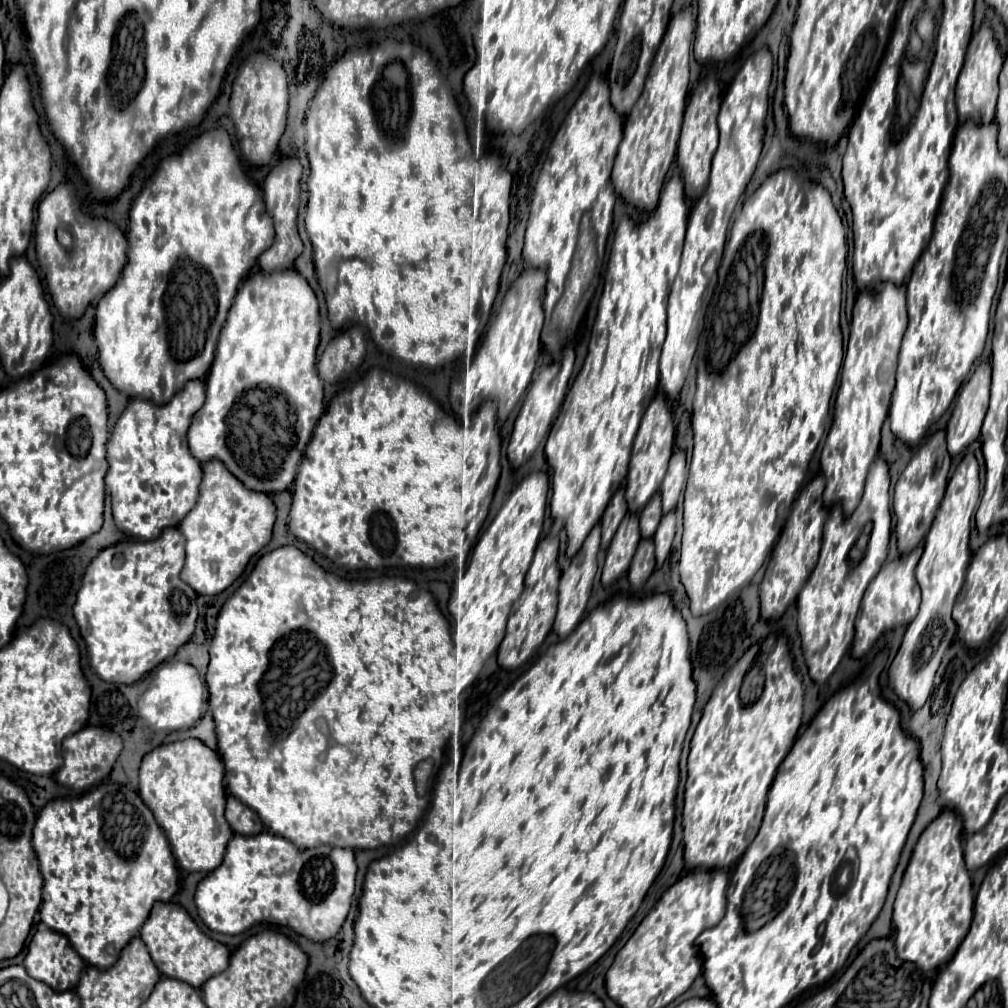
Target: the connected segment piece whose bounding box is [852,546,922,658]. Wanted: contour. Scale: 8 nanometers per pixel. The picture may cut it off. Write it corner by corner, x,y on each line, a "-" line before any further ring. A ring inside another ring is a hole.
922,546
912,550
908,556
902,556
898,560
884,564
878,576
870,582
862,598
860,614
856,618
856,636
854,636
854,646
852,646
854,658
862,658
884,632
894,630
898,626
908,626
912,618
916,618
918,608
920,608
920,588
914,576
914,568
920,556
922,556

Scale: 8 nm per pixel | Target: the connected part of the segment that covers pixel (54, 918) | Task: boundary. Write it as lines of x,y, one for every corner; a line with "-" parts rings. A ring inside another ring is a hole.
102,782
100,786
88,790
86,794
82,794
80,798
58,798
52,800
50,804
44,806
44,810
40,812
36,826
34,826
34,838
32,838
32,846
34,852
38,856
40,862
40,874
44,878
44,886
42,886
42,906
40,906
40,920
54,932
62,934
68,938
68,942
72,944
72,948
78,952
78,956
98,968
98,970
108,970
112,964
116,964
122,948
140,934
142,924
146,922
146,918
150,916
150,910
156,902
170,902
170,898
176,894
178,890
178,868
176,868
176,860
172,856
170,844
162,832
162,828
156,824
152,812
148,810
148,806
142,802
142,798
138,796
138,792
134,792
128,786
118,786
112,782

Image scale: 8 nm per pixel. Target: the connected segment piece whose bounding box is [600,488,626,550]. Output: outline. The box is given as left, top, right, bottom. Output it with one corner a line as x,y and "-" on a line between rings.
620,488
614,494
614,498
610,500
610,504
602,516
602,522
600,522
600,526
602,526
602,550
606,550
610,546
610,540
616,534
624,516
626,516
626,500
624,500
624,490

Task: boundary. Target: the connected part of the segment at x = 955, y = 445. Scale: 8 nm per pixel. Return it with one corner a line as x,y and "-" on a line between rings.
982,362
958,392
952,418
948,422
948,452
964,452
978,440
990,400
990,362

